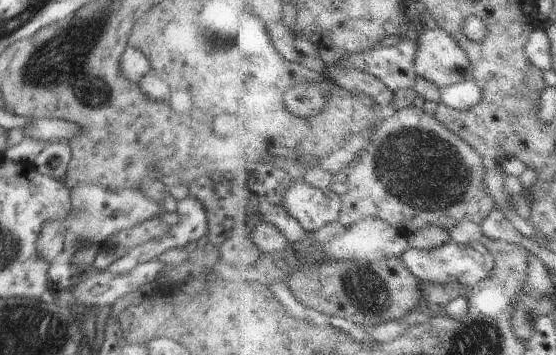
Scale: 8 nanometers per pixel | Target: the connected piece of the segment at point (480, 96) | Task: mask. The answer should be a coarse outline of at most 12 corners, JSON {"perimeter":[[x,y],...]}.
{"perimeter":[[477,79],[444,87],[442,102],[469,111],[484,100]]}

